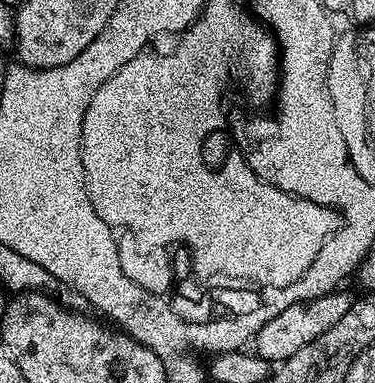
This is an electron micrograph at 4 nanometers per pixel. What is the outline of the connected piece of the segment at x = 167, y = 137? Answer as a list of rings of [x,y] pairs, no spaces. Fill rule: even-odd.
[[[185,38],[185,46],[181,46],[181,58],[132,58],[102,84],[99,92],[95,92],[95,96],[91,96],[91,104],[87,104],[81,129],[81,155],[89,199],[96,203],[96,211],[100,211],[100,217],[133,230],[141,247],[162,246],[165,242],[172,242],[173,239],[184,239],[192,246],[200,270],[229,270],[229,275],[244,274],[259,278],[262,282],[294,283],[299,276],[303,276],[303,272],[307,272],[315,256],[319,256],[319,248],[323,248],[323,244],[327,244],[341,229],[343,225],[341,215],[332,206],[320,206],[306,198],[296,198],[295,195],[283,192],[267,184],[259,176],[255,176],[255,172],[237,149],[232,137],[226,131],[225,134],[221,131],[225,122],[227,126],[227,116],[223,110],[217,110],[217,82],[213,82],[213,50],[217,50],[217,46],[213,46],[213,38]],[[219,178],[221,180],[237,178],[237,182],[241,180],[241,184],[223,184],[223,186],[219,186],[219,182],[213,184],[213,180]]]

